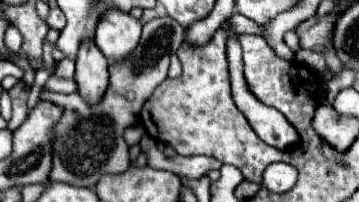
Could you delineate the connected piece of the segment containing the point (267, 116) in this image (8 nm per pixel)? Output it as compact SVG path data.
M229 21L223 23L223 29L225 33L229 35L227 39L227 57L229 57L229 71L231 71L231 89L233 89L233 99L235 99L235 105L239 107L239 111L247 117L249 125L255 129L255 133L267 143L267 145L273 145L277 149L289 149L293 145L297 145L297 129L293 129L293 125L289 125L289 121L285 121L283 113L273 109L273 107L267 107L263 105L247 87L247 81L243 77L243 51L241 51L241 45L239 45L239 35L233 31L233 27L229 25Z

